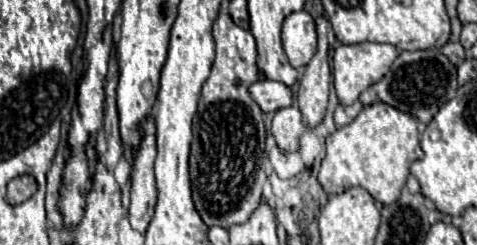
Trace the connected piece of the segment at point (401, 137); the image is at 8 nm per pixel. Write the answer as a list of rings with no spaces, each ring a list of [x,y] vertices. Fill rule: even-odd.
[[[375,102],[363,106],[351,124],[341,126],[327,136],[327,154],[317,178],[327,194],[343,192],[349,186],[361,186],[377,202],[393,204],[407,182],[411,162],[419,160],[421,156],[423,150],[419,146],[417,118],[385,102]]]

